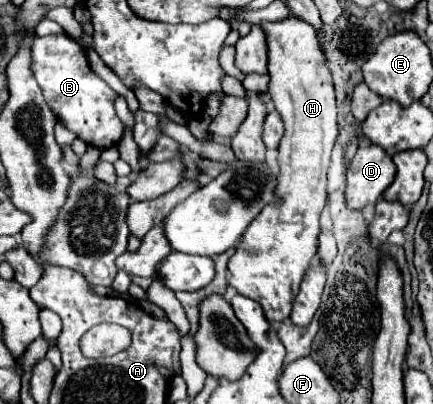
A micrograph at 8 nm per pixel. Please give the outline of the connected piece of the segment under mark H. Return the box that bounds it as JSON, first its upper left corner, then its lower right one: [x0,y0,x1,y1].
[229,16,339,322]

